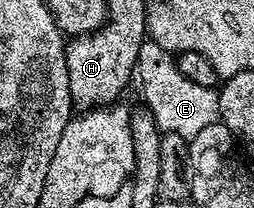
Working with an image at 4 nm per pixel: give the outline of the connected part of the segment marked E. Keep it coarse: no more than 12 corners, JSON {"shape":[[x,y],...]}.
{"shape":[[143,41],[136,69],[163,133],[193,138],[221,117],[218,92]]}

